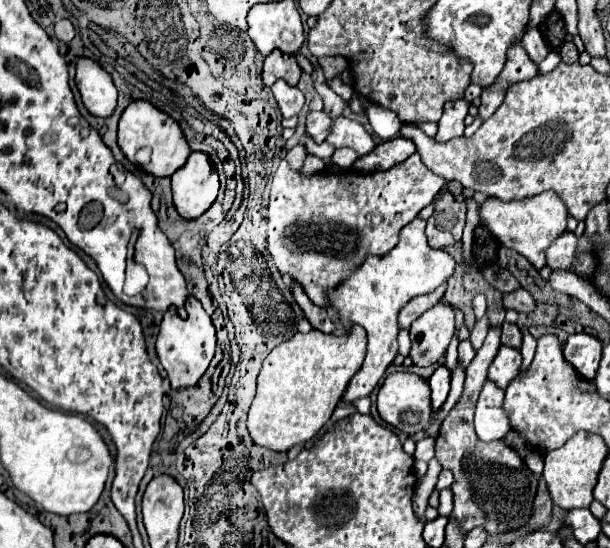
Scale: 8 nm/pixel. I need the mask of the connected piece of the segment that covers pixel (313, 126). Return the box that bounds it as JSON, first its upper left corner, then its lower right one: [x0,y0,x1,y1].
[307,112,333,144]

